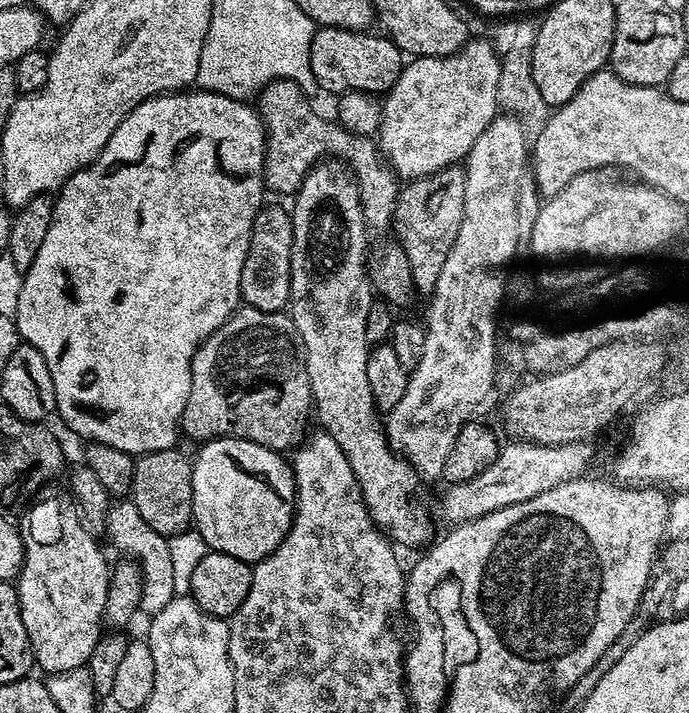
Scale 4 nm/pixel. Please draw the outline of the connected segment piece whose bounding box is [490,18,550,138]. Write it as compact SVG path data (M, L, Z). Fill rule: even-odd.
M504 18L500 24L490 33L493 41L504 40L504 52L499 53L500 73L498 74L498 98L497 105L507 115L515 116L516 121L524 127L525 133L529 137L535 138L544 128L544 123L548 121L550 109L548 103L538 94L538 85L534 82L534 70L532 69L532 59L534 58L534 42L536 41L535 23L531 24L528 18Z

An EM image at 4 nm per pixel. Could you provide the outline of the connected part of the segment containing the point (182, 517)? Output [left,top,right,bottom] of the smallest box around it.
[130,447,194,537]

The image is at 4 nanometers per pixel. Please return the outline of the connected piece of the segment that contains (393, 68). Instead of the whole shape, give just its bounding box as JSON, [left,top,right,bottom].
[310,27,406,94]

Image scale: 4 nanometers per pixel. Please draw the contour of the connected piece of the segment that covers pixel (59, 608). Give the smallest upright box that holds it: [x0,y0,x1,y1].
[18,499,110,674]

